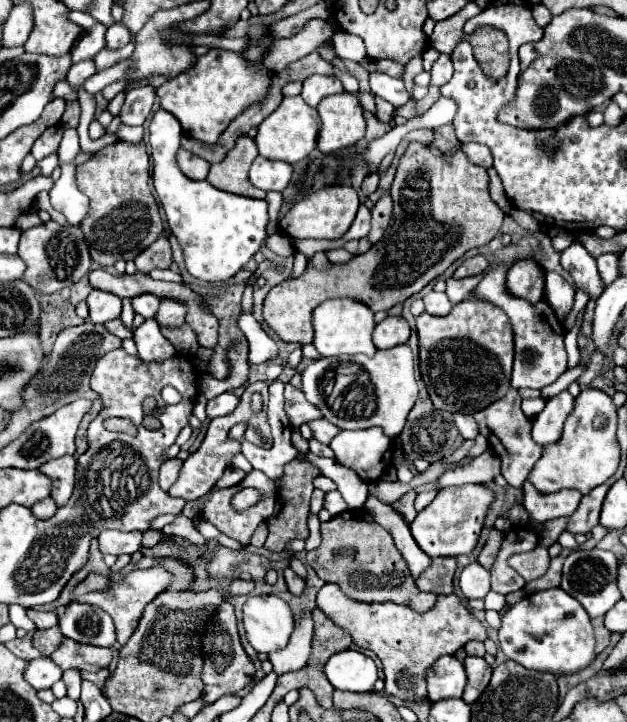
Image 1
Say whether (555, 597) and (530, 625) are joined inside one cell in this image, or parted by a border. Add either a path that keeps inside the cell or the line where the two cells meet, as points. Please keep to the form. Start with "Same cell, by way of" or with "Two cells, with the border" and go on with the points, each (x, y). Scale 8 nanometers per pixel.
Same cell, by way of (546, 611)

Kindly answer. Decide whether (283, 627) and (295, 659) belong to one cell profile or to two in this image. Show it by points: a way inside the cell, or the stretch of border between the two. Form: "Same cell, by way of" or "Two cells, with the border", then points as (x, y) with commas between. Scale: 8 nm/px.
Two cells, with the border (268, 654), (277, 652), (288, 645), (297, 622)

